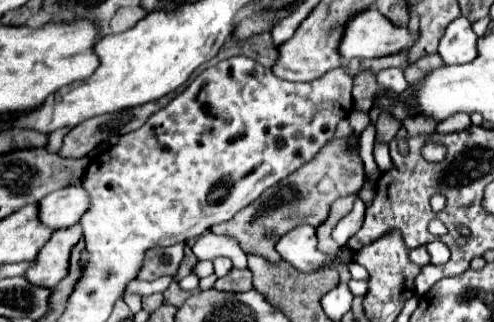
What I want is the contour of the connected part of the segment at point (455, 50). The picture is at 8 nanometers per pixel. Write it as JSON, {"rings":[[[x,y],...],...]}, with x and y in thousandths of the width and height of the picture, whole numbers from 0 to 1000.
{"rings":[[[939,50],[903,87],[887,143],[887,168],[895,174],[899,199],[943,199],[964,180],[964,106]]]}

